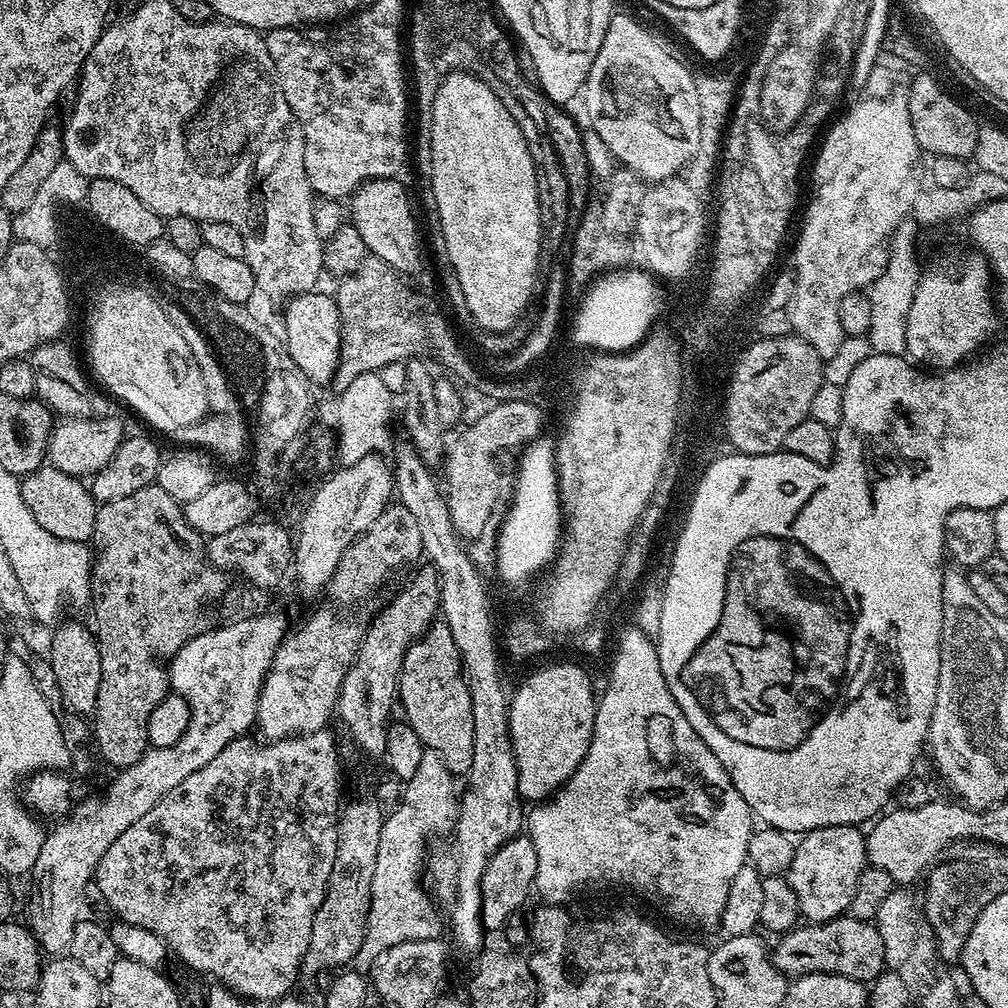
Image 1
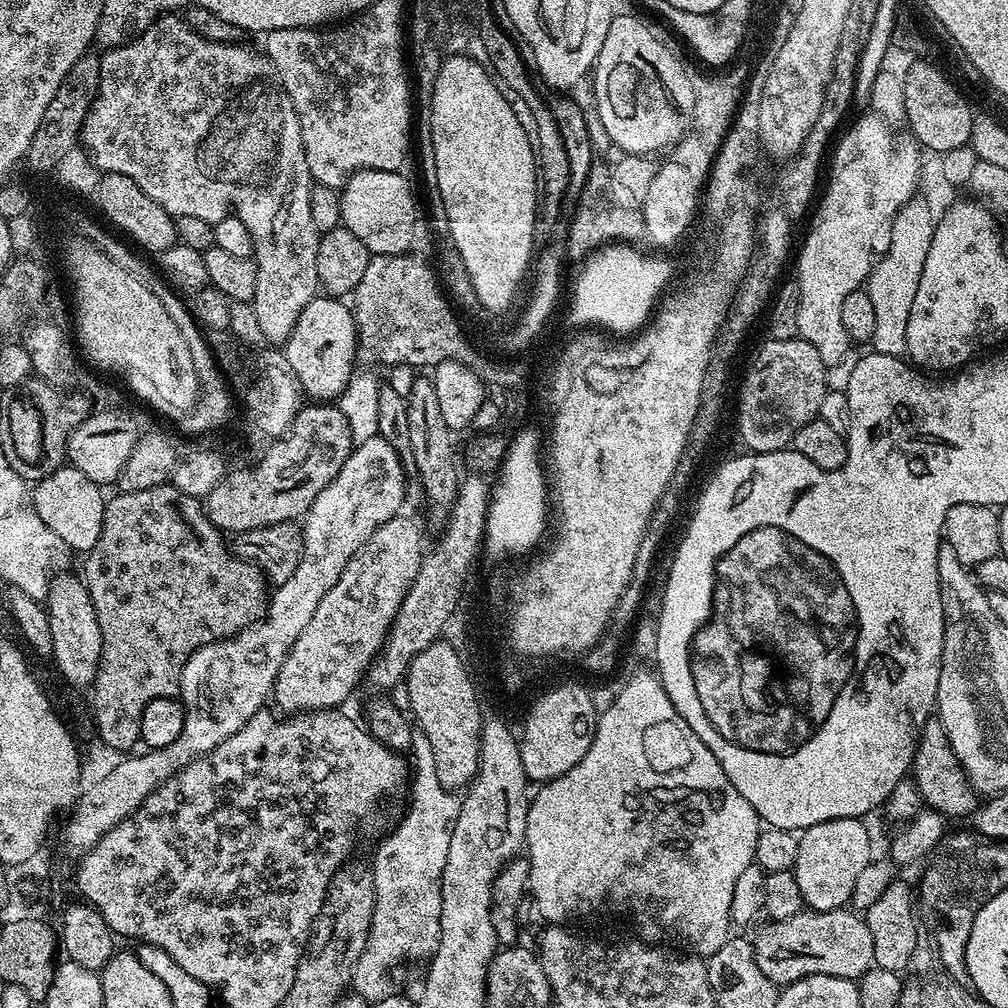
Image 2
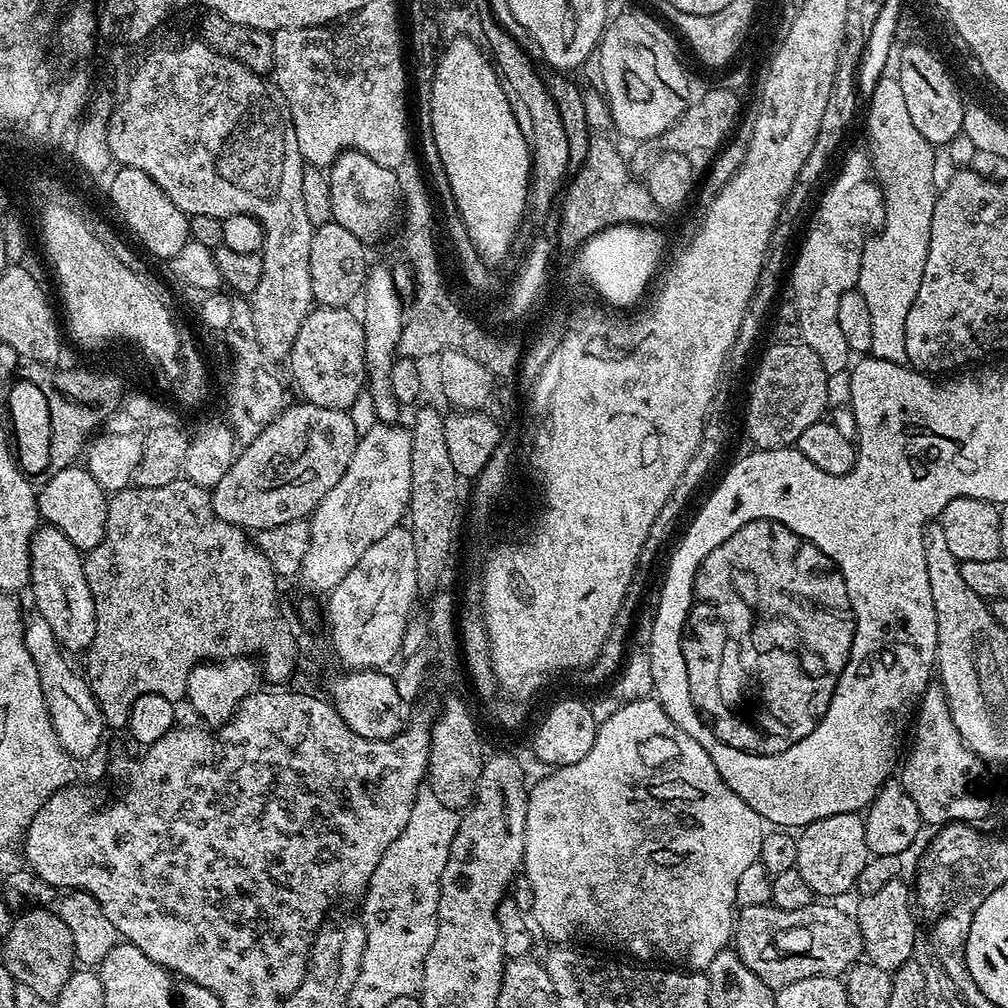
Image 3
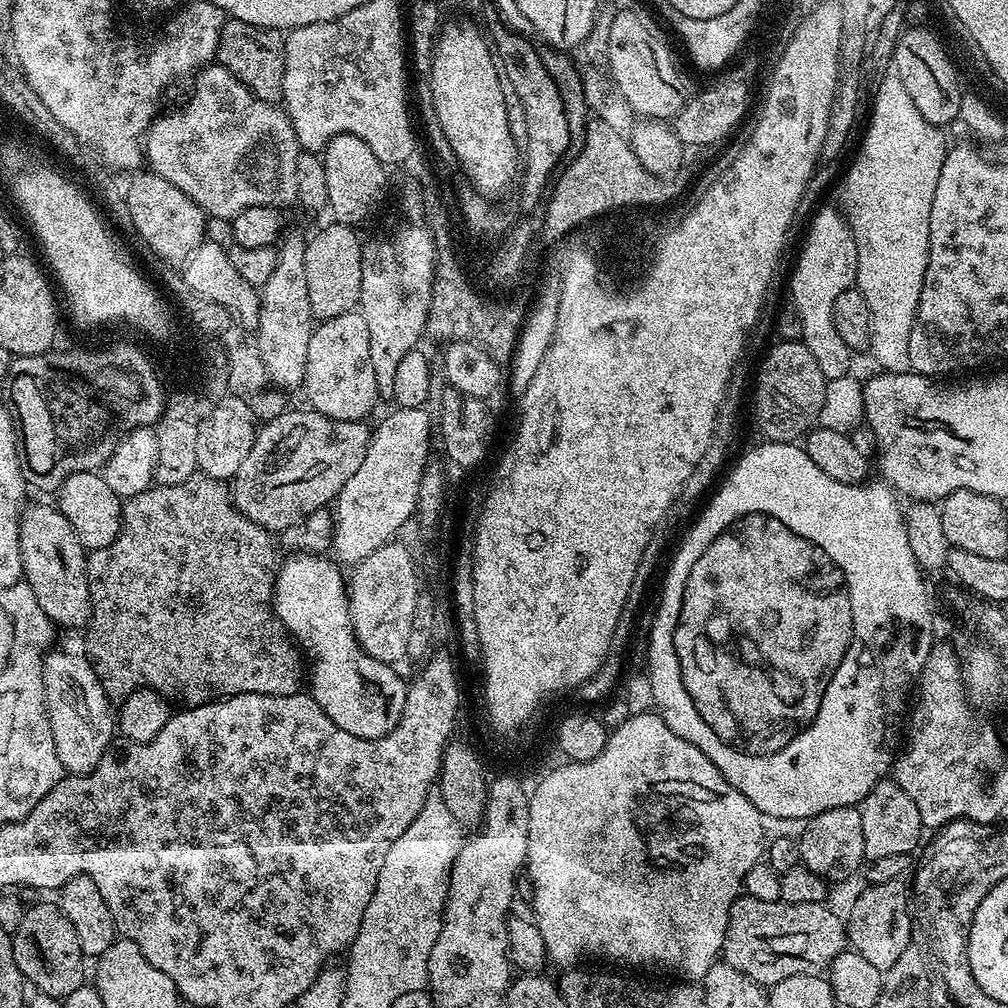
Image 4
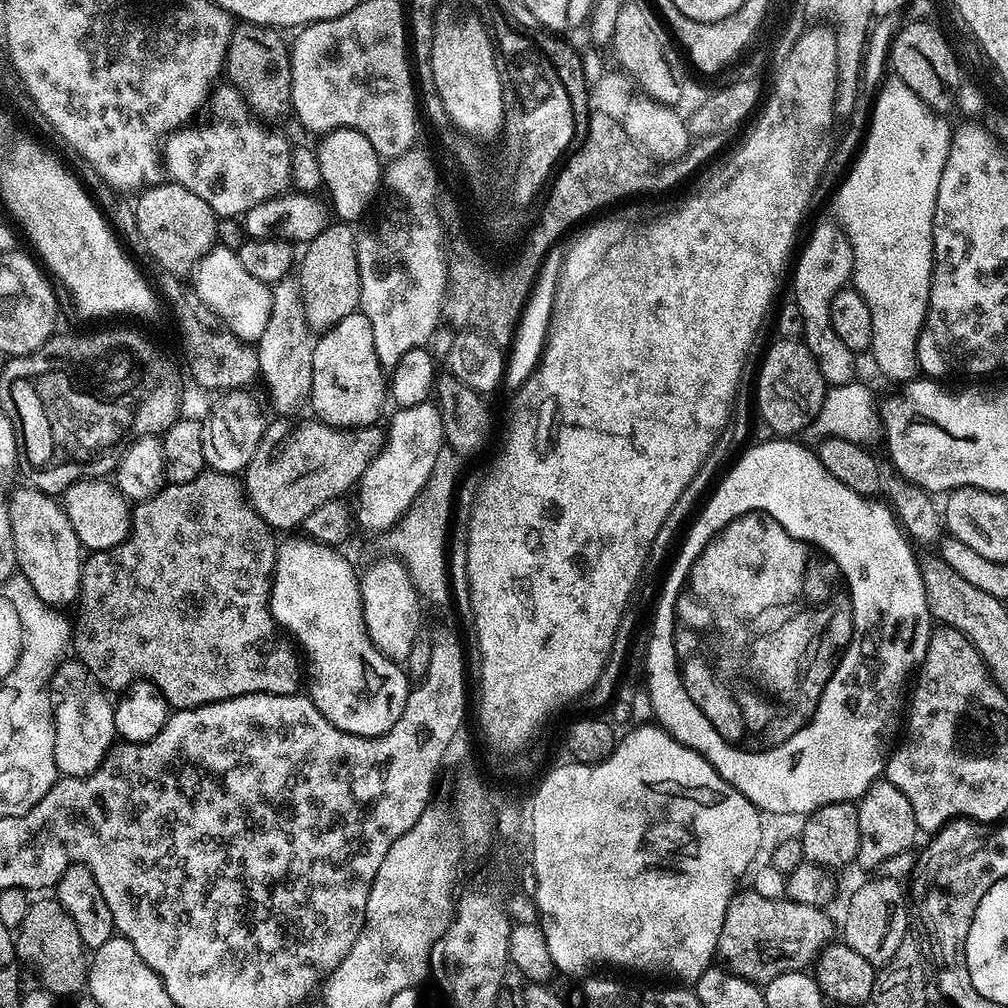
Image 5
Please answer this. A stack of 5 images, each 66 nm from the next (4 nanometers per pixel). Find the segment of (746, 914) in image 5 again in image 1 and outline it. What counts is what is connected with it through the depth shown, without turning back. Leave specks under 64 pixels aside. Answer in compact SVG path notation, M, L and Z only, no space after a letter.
M851 914L836 916L824 924L801 923L776 941L774 963L788 978L809 976L812 972L832 972L835 976L871 982L886 970L882 934L878 934L875 923L859 920Z

